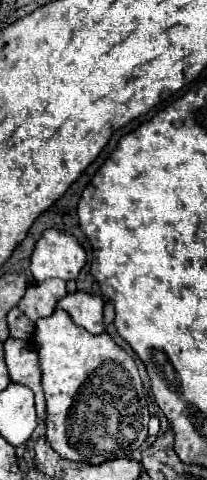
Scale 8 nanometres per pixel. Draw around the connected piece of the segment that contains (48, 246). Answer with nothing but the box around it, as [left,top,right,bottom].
[30,229,86,281]

